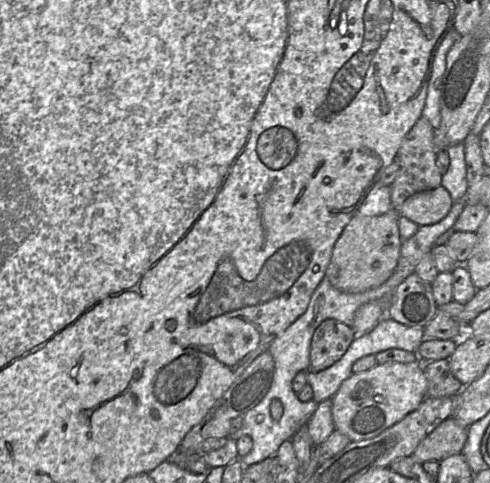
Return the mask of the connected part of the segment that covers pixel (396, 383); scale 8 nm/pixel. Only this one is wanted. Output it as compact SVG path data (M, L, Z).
M383 363L361 373L352 373L332 397L335 429L351 441L379 435L416 410L427 397L428 381L424 363Z

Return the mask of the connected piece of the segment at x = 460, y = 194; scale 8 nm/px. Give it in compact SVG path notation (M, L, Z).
M464 143L447 149L450 165L441 185L450 193L453 202L463 200L468 189Z

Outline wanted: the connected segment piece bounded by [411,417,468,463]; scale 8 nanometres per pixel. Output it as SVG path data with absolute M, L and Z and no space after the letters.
M449 417L419 443L411 456L423 463L429 460L440 462L459 454L467 440L467 430L454 417Z

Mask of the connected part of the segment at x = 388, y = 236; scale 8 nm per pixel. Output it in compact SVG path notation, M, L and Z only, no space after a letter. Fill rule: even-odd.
M393 208L380 216L356 214L336 241L325 276L338 290L362 293L385 283L398 265L402 240L399 213Z

